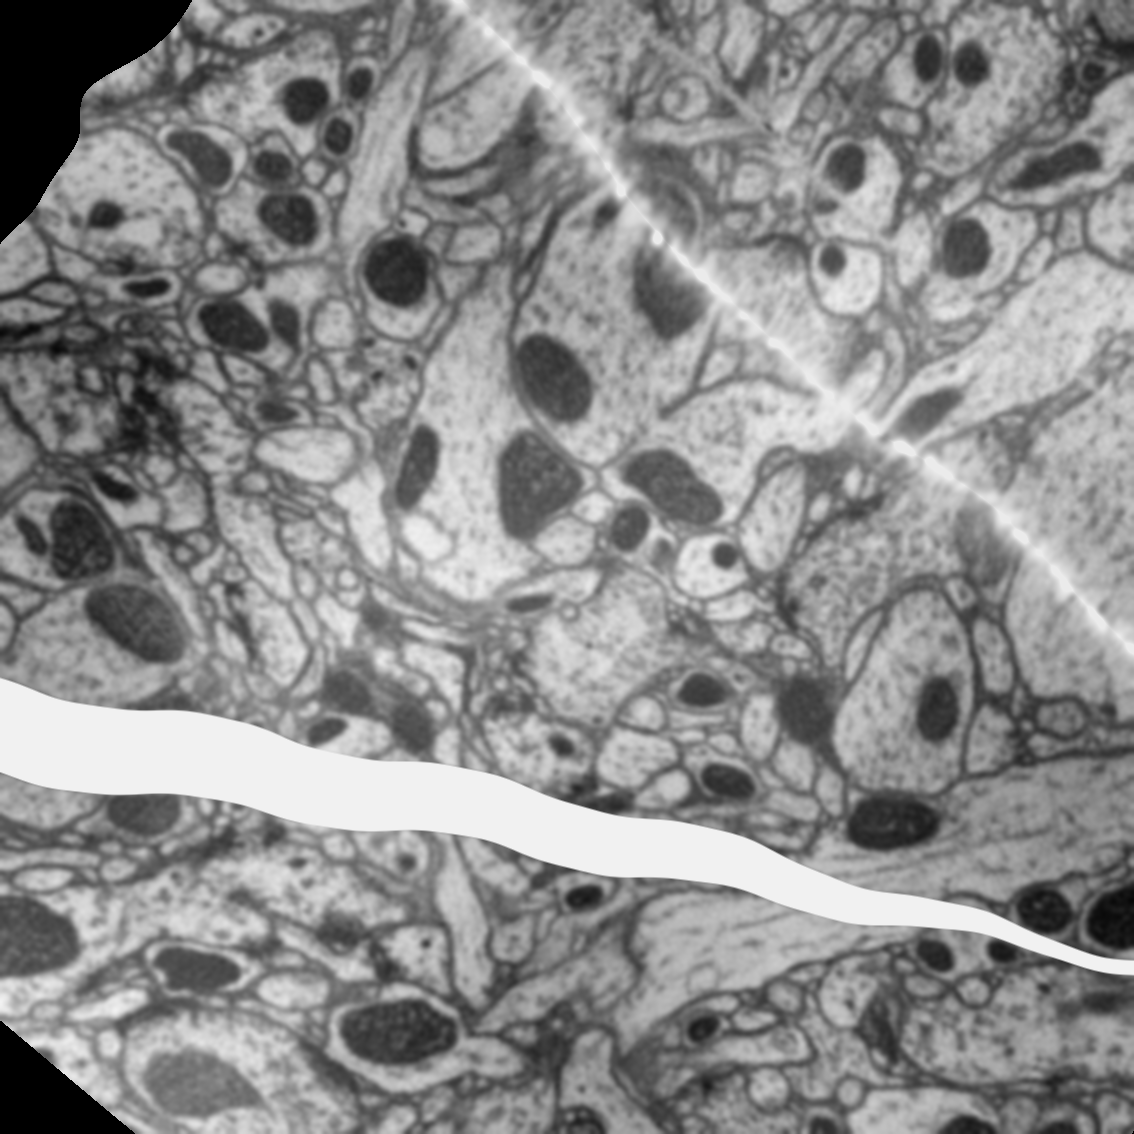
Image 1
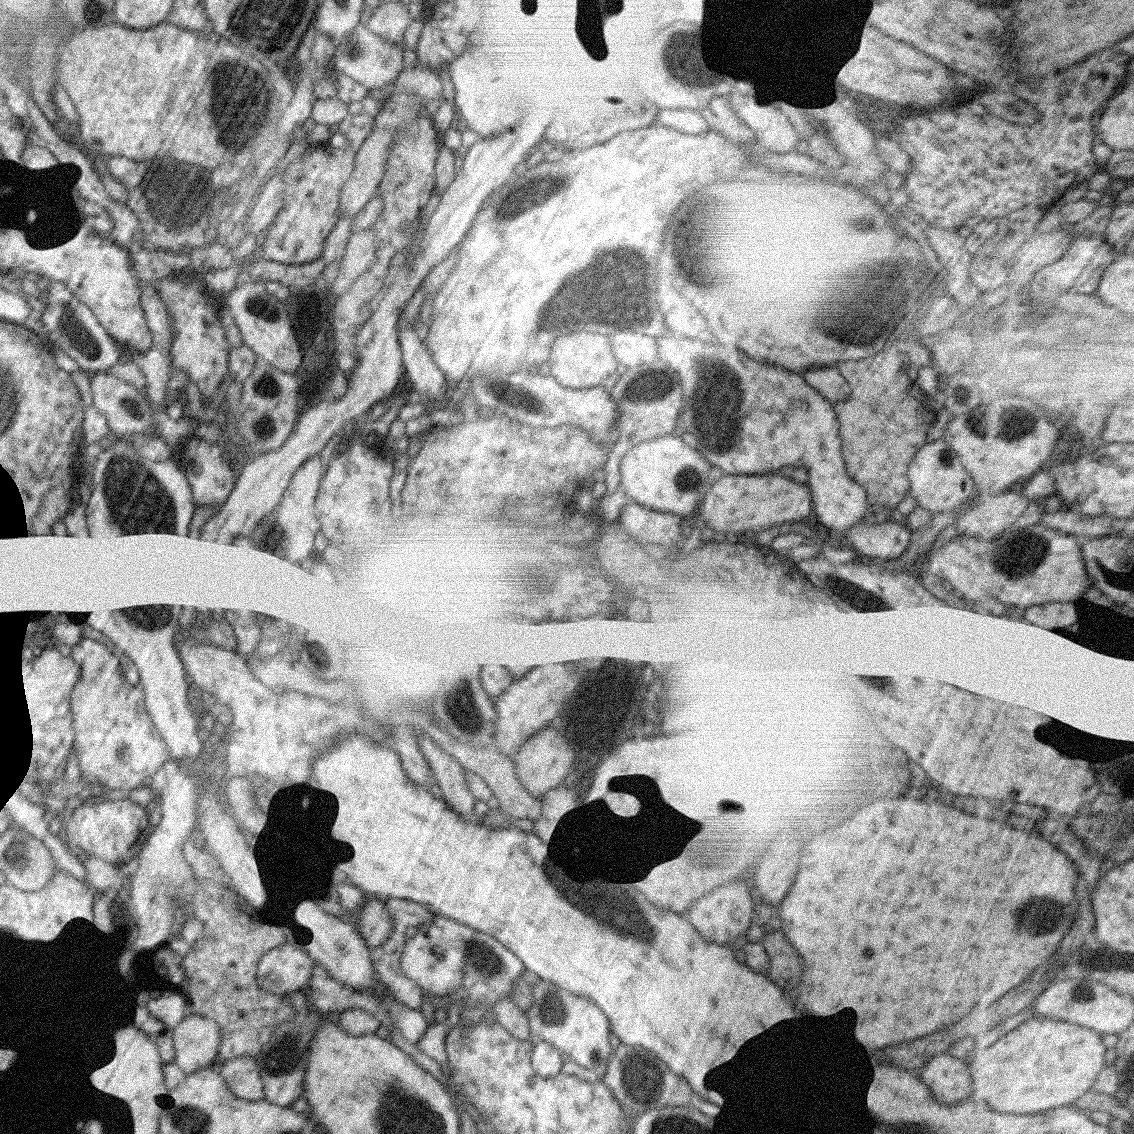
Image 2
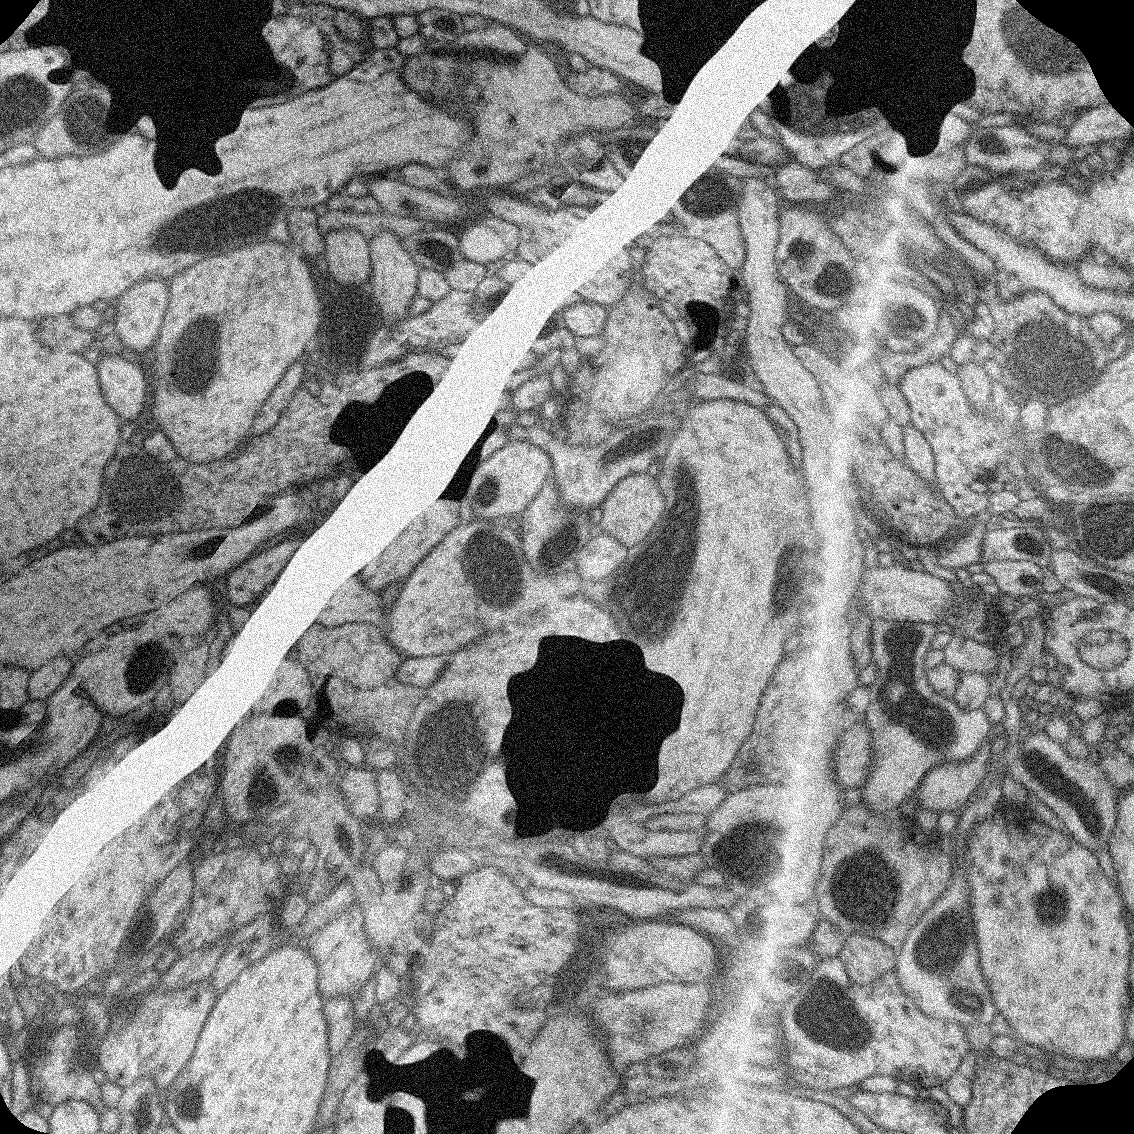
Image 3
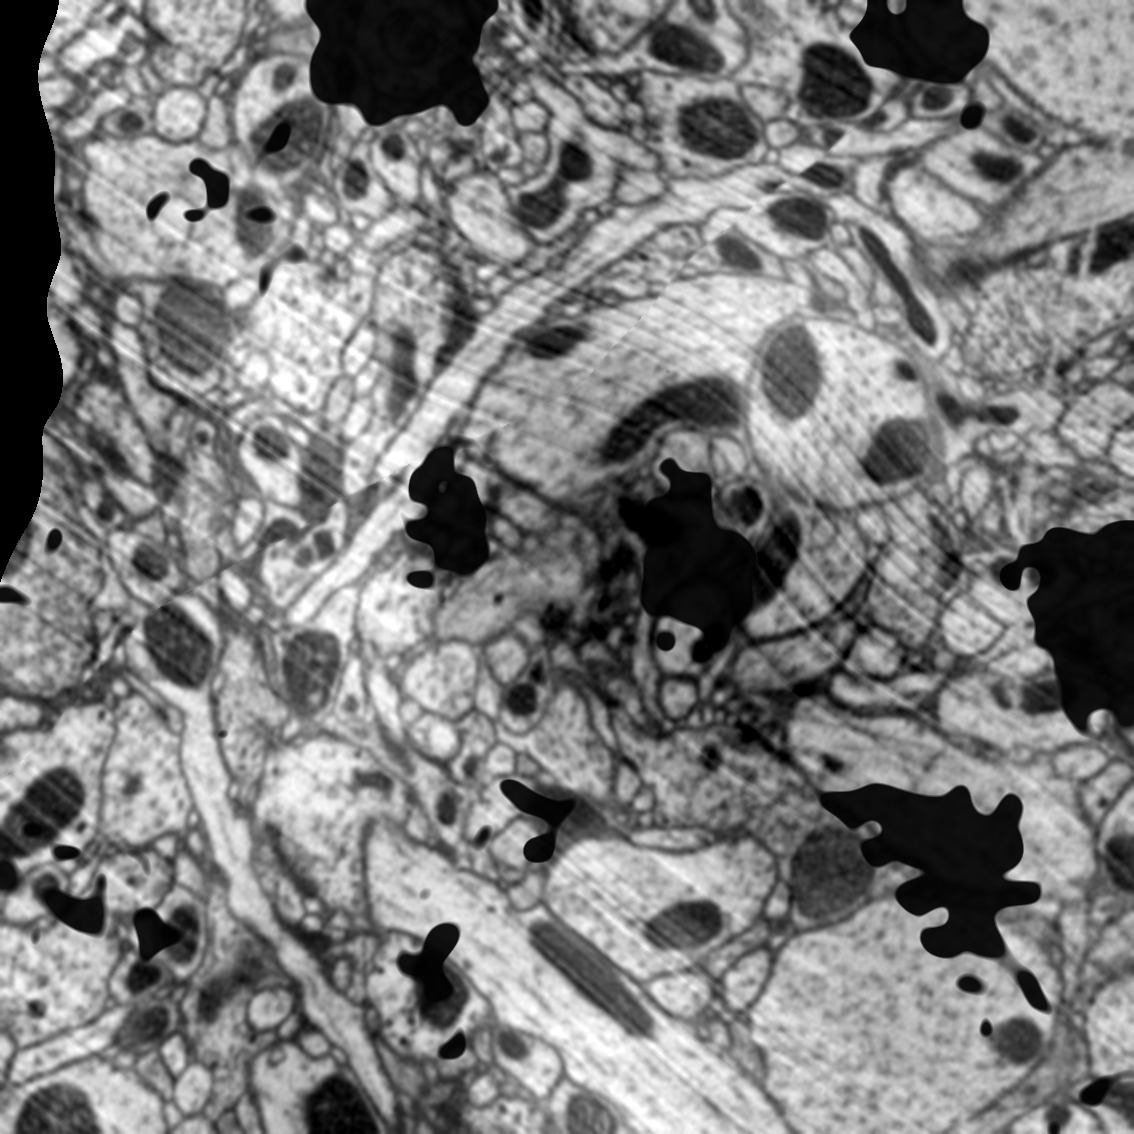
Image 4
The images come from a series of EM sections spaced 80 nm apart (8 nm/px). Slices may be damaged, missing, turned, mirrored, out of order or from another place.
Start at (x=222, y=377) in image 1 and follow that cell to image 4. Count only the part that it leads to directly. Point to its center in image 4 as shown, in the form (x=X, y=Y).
(x=531, y=118)

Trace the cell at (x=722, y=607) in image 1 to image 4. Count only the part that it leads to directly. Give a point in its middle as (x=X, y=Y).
(x=679, y=700)

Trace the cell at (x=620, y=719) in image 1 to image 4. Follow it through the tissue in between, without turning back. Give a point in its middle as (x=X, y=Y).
(x=508, y=658)

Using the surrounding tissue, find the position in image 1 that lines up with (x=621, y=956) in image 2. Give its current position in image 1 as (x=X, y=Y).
(x=950, y=849)

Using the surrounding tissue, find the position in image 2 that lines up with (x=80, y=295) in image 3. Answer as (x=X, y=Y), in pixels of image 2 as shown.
(x=743, y=974)

